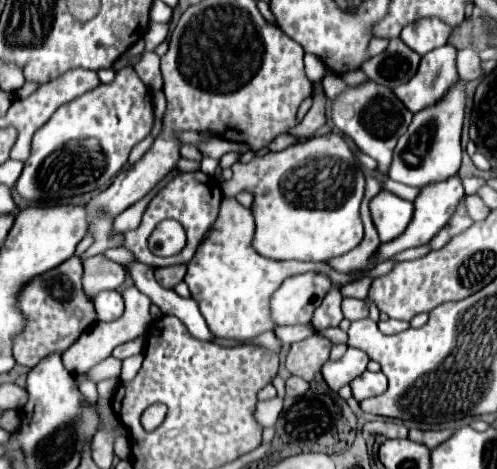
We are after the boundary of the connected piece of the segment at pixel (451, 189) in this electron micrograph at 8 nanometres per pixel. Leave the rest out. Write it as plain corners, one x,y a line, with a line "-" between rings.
451,176
449,180
443,180
441,184
429,184
429,188
421,188
419,196
413,202
415,204
415,212
413,212
413,222
409,222
409,228
405,228
403,236
397,236
397,240
391,240
389,244
379,244
375,256
369,260
369,266
351,272
351,282
359,280
367,270
371,270
379,262
391,260
395,254
399,254
399,252
403,252
407,248
415,248
415,246
427,244
449,222
449,218
453,216
459,200
461,200
461,196
465,196
465,192
463,192
463,184
461,184
459,176

